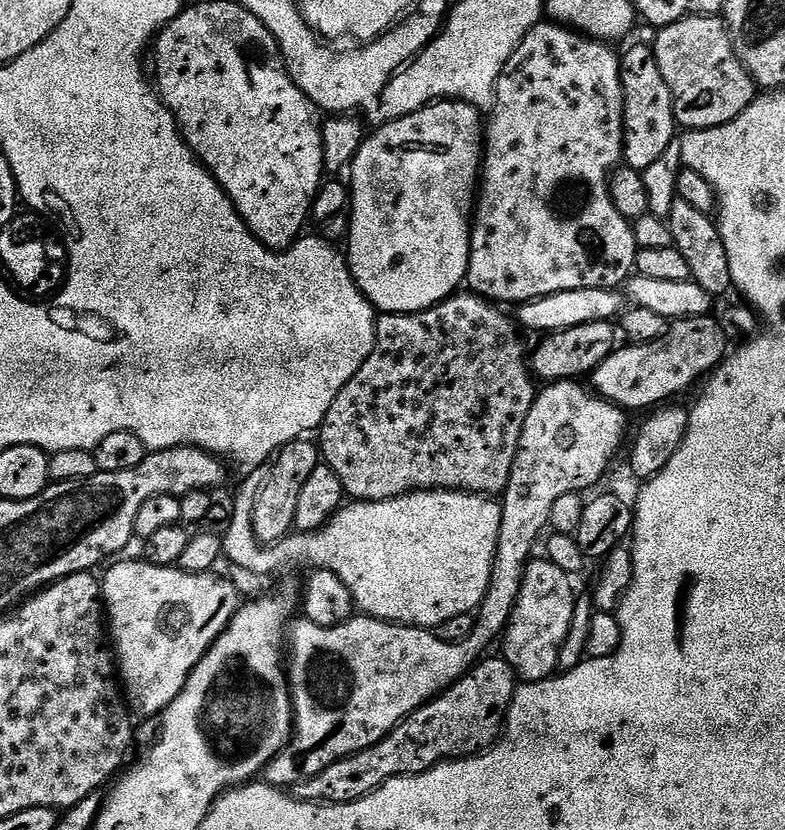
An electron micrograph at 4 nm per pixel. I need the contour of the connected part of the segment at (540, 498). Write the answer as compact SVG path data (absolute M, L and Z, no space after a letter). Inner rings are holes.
M576 380L545 383L537 391L536 400L530 406L530 414L526 414L526 426L522 426L522 438L518 442L510 482L502 493L502 522L492 567L492 581L488 584L484 601L480 603L476 625L470 638L457 644L444 644L435 631L417 628L415 624L376 620L363 614L353 615L345 624L333 628L323 628L303 618L297 619L291 625L292 661L289 664L287 661L286 664L286 687L292 698L294 727L288 745L269 761L268 767L262 773L263 779L273 788L283 789L288 786L284 784L298 785L326 770L326 766L374 746L382 737L400 727L408 716L423 708L428 701L435 700L457 680L461 680L472 669L473 664L487 653L484 651L495 640L497 643L503 637L508 619L512 617L512 611L518 602L524 571L528 569L534 556L532 547L535 546L540 531L549 527L550 506L554 506L554 502L558 502L562 494L584 494L587 493L587 488L594 487L603 478L604 471L611 466L612 459L623 446L624 435L628 432L625 409L597 396L585 385L584 389L580 384L583 383ZM343 700L344 708L332 708Z

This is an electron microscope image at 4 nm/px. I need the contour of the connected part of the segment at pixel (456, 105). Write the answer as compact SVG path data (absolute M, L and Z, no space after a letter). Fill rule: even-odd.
M442 100L439 102L433 102L428 105L427 108L420 109L419 112L412 112L409 116L403 116L401 120L390 120L386 124L381 124L375 129L373 134L365 135L364 144L358 150L358 154L352 159L350 165L350 173L352 172L352 180L350 179L350 213L352 212L352 220L350 216L350 223L346 228L346 245L348 244L348 252L346 251L346 259L348 261L348 267L352 270L352 276L356 279L356 284L360 287L360 291L367 296L369 302L372 303L372 307L379 310L381 313L387 314L390 312L424 312L427 308L432 308L436 304L442 303L442 301L448 299L457 291L456 288L459 284L465 283L468 275L468 259L472 253L472 230L474 227L474 201L478 196L478 177L482 172L482 145L486 140L486 132L482 127L482 112L481 109L476 108L472 104L466 104L462 100Z

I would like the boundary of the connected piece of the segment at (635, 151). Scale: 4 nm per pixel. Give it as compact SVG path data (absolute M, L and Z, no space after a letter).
M636 44L628 53L620 56L620 81L624 91L624 154L623 163L637 172L647 173L647 168L652 168L668 152L668 147L673 147L678 136L676 115L672 112L672 95L670 86L666 86L666 78L662 78L662 70L658 70L655 51L644 44Z

